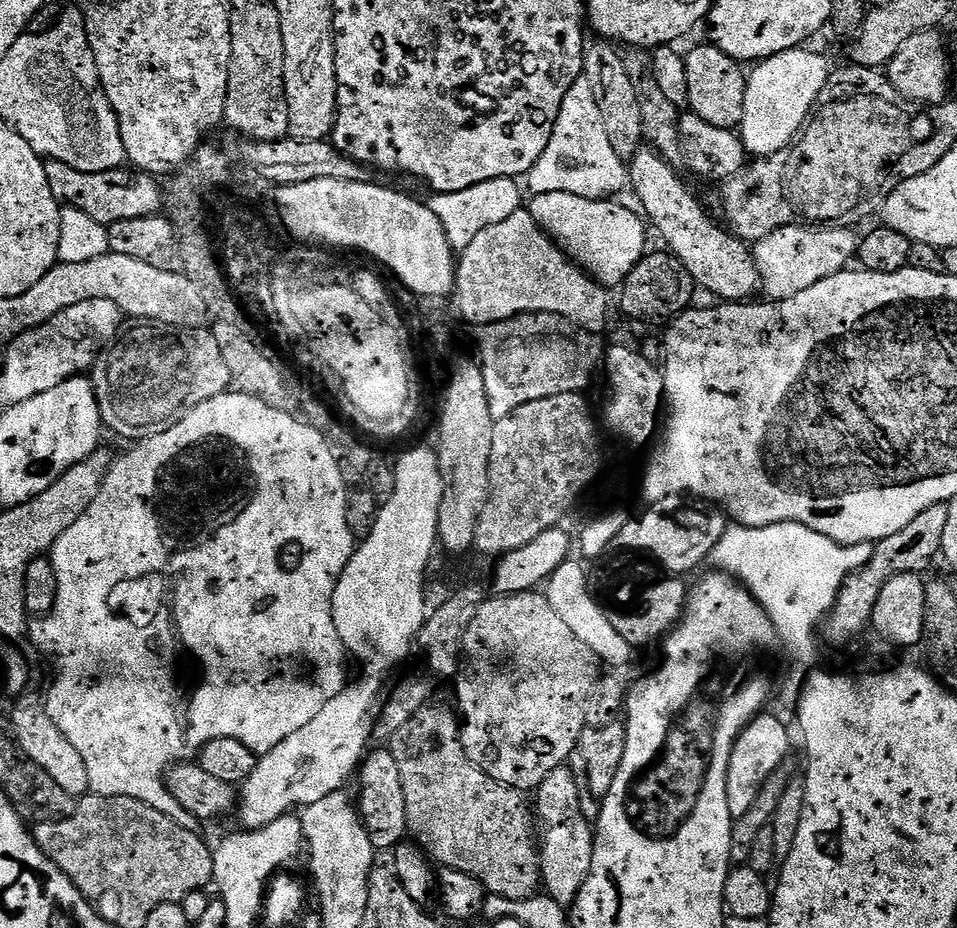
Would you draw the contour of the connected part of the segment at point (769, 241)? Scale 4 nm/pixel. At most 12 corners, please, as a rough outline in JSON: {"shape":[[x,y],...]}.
{"shape":[[791,224],[751,249],[769,301],[853,263],[848,226]]}

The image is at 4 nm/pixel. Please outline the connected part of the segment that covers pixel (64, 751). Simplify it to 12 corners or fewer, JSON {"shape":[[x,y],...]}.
{"shape":[[41,697],[12,708],[11,735],[66,794],[89,795],[90,774]]}

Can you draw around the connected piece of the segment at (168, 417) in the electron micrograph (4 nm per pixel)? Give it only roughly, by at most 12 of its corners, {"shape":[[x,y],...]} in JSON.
{"shape":[[129,319],[90,369],[139,442],[232,379],[207,332]]}

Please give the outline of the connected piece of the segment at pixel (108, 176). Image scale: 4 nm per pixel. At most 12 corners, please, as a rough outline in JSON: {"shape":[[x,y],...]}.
{"shape":[[44,160],[61,206],[105,226],[157,215],[159,179]]}

